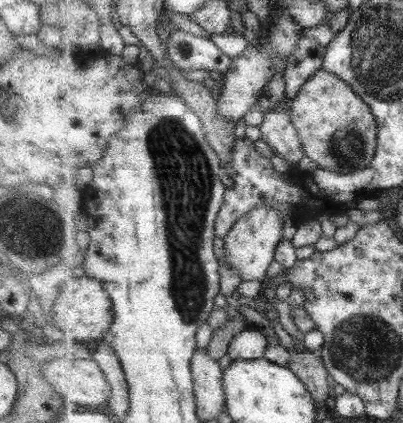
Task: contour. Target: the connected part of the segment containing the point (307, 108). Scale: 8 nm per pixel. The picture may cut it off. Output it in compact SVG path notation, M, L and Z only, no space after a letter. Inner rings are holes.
M318 70L290 102L290 114L306 155L319 168L351 173L369 168L379 149L379 120L355 90L336 74Z

